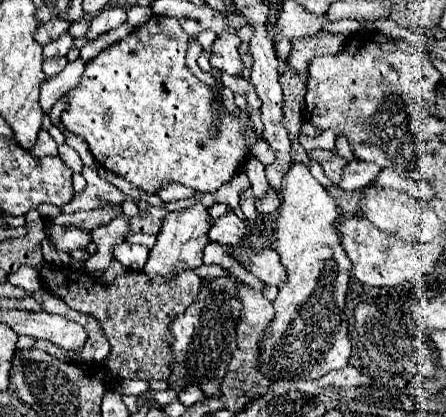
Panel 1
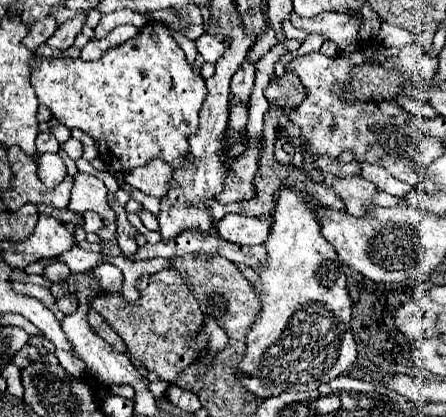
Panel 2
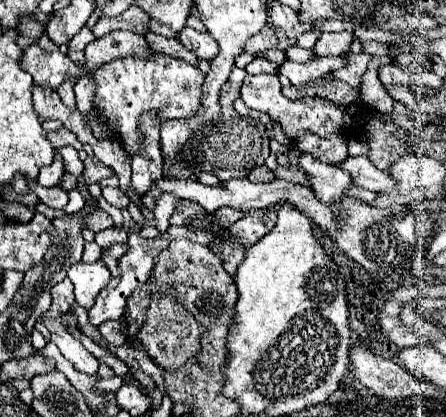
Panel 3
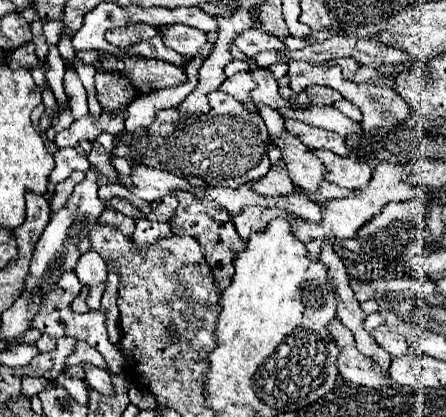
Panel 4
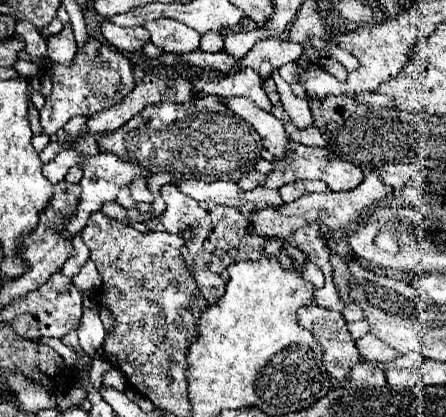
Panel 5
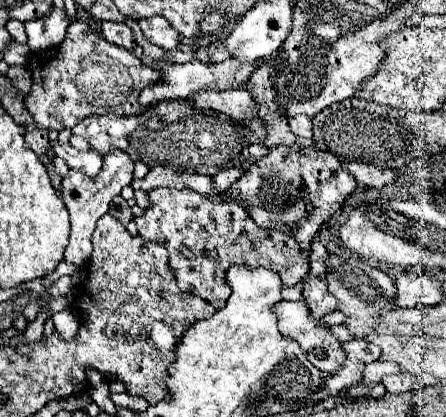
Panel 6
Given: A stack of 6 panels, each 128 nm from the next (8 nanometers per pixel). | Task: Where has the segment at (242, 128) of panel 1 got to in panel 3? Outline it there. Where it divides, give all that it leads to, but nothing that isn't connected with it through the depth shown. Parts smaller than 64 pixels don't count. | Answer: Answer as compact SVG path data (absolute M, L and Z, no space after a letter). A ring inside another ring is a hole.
M32 44L24 50L20 68L32 74L34 82L40 86L48 86L56 90L68 76L82 78L84 68L78 68L68 56L62 52L44 52L38 44ZM154 54L150 60L140 60L136 56L112 60L100 70L96 70L96 98L94 110L106 120L110 136L120 138L130 154L138 154L142 136L138 132L138 118L142 112L158 110L162 120L166 118L188 118L200 106L200 88L204 74L180 60L164 54Z

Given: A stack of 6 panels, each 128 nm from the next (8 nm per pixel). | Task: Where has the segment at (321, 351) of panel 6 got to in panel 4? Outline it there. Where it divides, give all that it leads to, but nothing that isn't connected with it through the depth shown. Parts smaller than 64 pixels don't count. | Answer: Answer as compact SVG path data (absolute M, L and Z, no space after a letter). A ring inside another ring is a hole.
M334 318L332 324L328 324L328 332L336 342L336 346L340 346L336 368L344 380L360 386L368 386L368 388L380 388L386 384L388 374L380 372L380 368L372 360L364 358L356 350L352 332L338 318Z

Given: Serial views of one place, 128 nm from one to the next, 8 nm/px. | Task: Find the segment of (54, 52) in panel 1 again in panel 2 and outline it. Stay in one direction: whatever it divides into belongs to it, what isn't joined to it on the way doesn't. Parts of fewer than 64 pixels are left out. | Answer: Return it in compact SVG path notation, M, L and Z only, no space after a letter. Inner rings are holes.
M86 12L76 14L72 20L60 24L60 28L56 28L54 36L50 36L50 38L46 40L46 44L48 44L50 48L54 48L54 50L68 50L68 48L74 44L76 34L82 30L84 22L86 22Z

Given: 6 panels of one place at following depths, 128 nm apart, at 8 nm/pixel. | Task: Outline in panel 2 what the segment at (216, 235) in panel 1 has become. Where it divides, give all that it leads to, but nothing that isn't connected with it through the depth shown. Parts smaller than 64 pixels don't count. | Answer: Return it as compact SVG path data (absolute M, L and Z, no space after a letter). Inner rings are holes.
M228 214L216 224L218 234L236 244L262 244L268 238L270 226L270 218L246 218L240 214Z

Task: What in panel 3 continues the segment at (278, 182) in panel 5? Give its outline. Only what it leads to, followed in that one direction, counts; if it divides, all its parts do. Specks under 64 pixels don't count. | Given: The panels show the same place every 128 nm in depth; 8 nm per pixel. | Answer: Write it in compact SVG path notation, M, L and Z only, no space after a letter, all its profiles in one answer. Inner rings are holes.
M368 156L346 158L344 162L340 162L340 168L352 176L352 182L356 186L366 188L366 190L372 190L372 192L384 192L384 190L394 188L394 184L396 184L386 172L378 170L368 160Z

